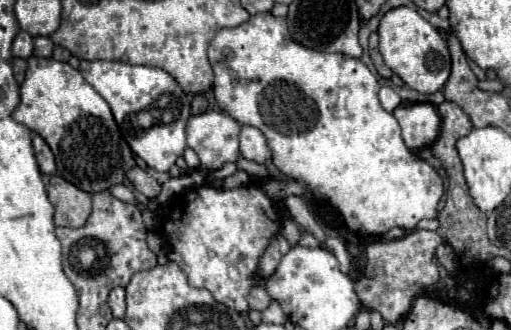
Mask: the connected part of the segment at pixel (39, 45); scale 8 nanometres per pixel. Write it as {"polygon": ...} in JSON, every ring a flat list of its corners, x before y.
{"polygon":[[37,36,34,38,34,56,45,56,49,58,53,52,53,42,51,42,50,37]]}

